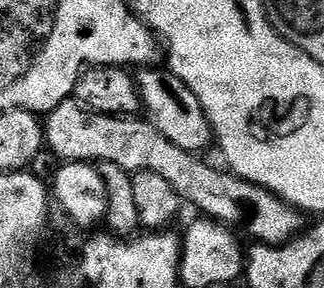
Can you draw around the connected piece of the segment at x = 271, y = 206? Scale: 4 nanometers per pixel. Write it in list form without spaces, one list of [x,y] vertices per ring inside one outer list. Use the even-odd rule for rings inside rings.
[[[72,97],[46,112],[43,138],[46,150],[51,150],[59,161],[92,165],[112,163],[132,173],[157,173],[165,177],[173,189],[177,189],[184,204],[192,203],[199,210],[196,212],[208,219],[218,219],[235,229],[244,227],[258,244],[281,247],[304,230],[304,212],[292,203],[286,203],[281,196],[274,195],[253,181],[245,181],[240,175],[210,167],[196,152],[181,149],[181,145],[173,145],[169,137],[157,133],[155,126],[147,122],[146,118],[102,115],[84,107],[78,99]]]

